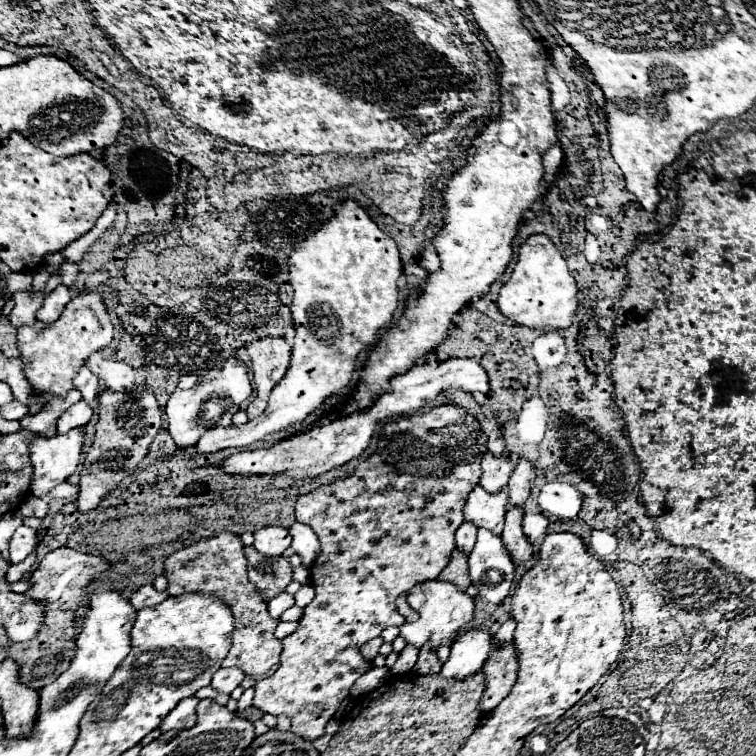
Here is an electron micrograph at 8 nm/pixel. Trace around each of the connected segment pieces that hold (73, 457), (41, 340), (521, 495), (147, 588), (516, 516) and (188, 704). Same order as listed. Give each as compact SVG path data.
M72 429L66 435L56 435L52 439L36 437L30 449L32 461L32 485L30 493L34 497L48 495L56 485L66 481L80 463L84 443L84 429Z
M80 293L76 295L52 325L36 321L32 327L18 329L16 347L24 361L24 377L32 387L34 395L66 397L72 391L72 379L78 375L90 353L104 349L114 337L114 327L102 301L102 293Z
M528 459L518 461L518 465L508 481L508 489L510 489L508 505L524 505L526 503L536 475L538 475L538 469L532 461L528 461Z
M144 585L132 595L130 603L134 609L144 609L144 607L154 607L166 599L168 599L168 591L156 591L154 585Z
M522 507L508 509L506 525L504 525L504 531L502 531L504 545L506 545L506 549L512 555L512 561L516 565L526 563L532 557L532 545L522 531L522 515L524 515Z
M188 697L188 699L180 701L180 705L176 705L176 709L172 709L172 713L168 713L168 717L164 717L164 721L160 725L162 733L194 727L196 725L196 705L198 703L200 703L198 697Z

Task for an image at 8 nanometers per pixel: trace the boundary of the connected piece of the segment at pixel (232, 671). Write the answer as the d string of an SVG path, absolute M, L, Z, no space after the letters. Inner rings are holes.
M228 667L228 669L220 669L214 673L212 677L212 687L216 691L222 691L222 693L232 693L240 681L244 679L244 673L238 669L238 667Z

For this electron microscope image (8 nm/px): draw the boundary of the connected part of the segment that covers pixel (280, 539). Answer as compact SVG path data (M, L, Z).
M268 525L254 533L254 547L266 557L278 557L290 547L290 533L280 525Z

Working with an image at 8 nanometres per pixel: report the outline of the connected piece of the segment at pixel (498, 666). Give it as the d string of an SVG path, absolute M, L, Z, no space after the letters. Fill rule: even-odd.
M514 643L496 647L488 661L484 663L484 675L486 675L486 691L482 699L484 713L492 711L512 689L518 677L518 651Z

